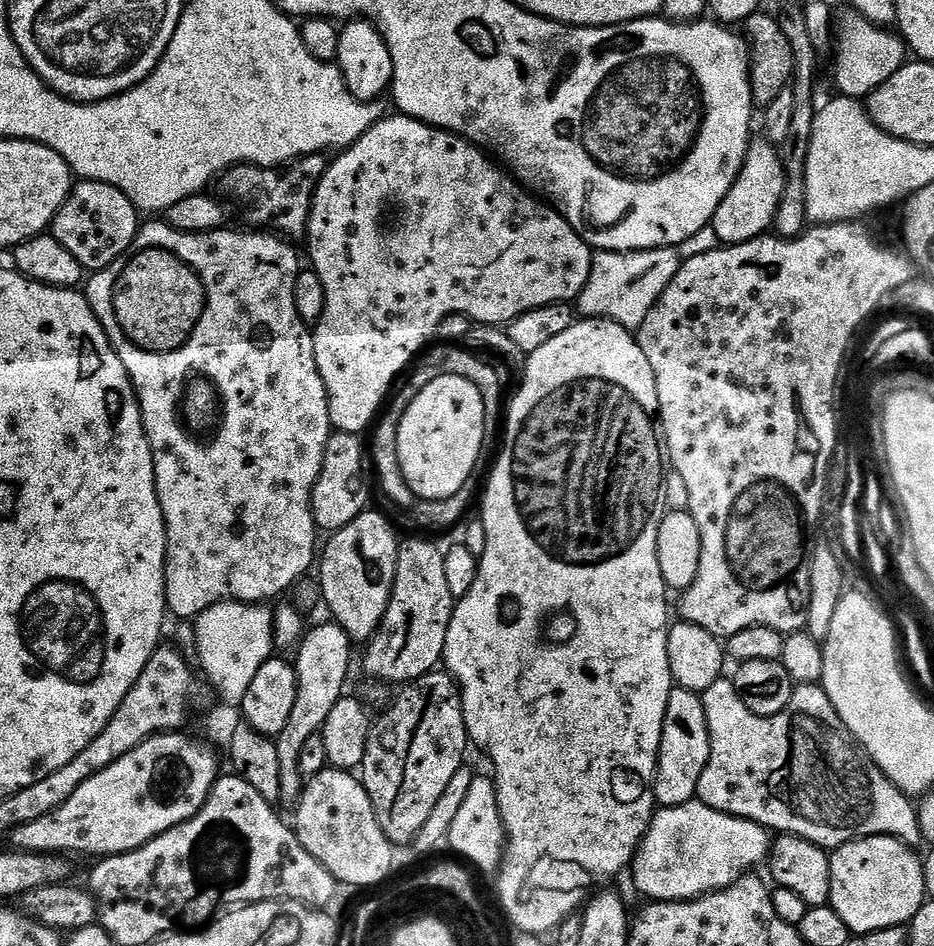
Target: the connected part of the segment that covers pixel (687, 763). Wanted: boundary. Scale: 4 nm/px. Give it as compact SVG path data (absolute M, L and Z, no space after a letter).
M673 691L668 698L664 725L660 731L658 759L654 764L655 799L664 806L689 803L696 796L696 786L706 761L708 761L708 723L704 718L701 697L695 692Z

